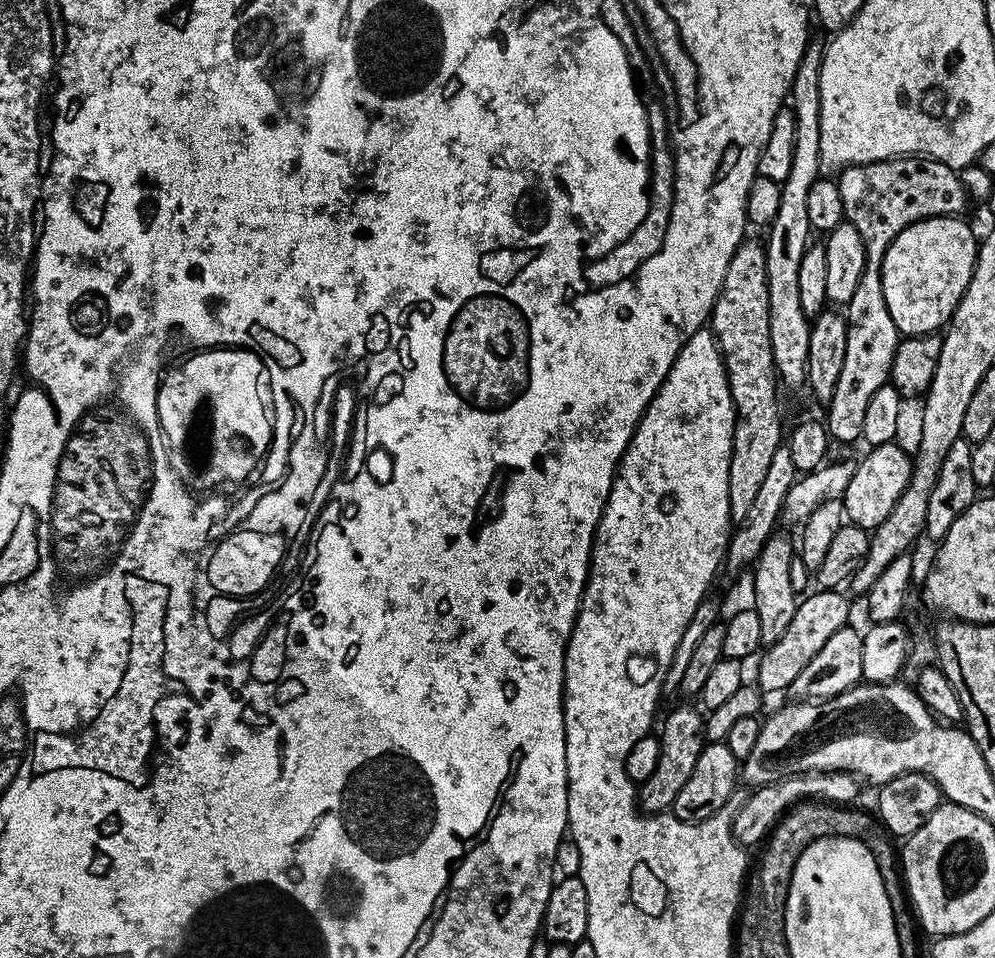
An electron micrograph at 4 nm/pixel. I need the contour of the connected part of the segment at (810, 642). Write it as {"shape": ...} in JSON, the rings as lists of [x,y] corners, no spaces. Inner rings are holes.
{"shape":[[[816,590],[816,593],[814,592],[805,595],[797,603],[794,619],[790,621],[790,626],[786,626],[786,634],[782,634],[782,638],[778,638],[778,642],[767,645],[759,653],[760,665],[756,668],[754,680],[761,693],[783,693],[792,685],[794,678],[798,678],[798,674],[802,674],[802,670],[806,670],[810,658],[814,658],[814,654],[818,654],[818,650],[822,650],[824,643],[836,631],[842,630],[849,623],[848,600],[843,596],[843,591]]]}

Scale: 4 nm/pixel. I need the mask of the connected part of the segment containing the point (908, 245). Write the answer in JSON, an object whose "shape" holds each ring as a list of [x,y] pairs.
{"shape":[[[931,216],[928,220],[920,220],[912,224],[886,250],[880,277],[882,278],[882,294],[886,294],[886,310],[890,310],[890,318],[894,318],[897,333],[905,337],[927,336],[936,334],[952,319],[954,310],[972,280],[972,271],[976,265],[978,236],[966,221],[955,216]]]}

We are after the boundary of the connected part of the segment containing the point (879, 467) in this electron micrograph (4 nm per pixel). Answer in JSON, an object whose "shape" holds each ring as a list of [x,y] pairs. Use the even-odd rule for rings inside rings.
{"shape":[[[899,443],[877,444],[857,463],[854,470],[854,478],[850,478],[850,486],[846,486],[843,494],[844,515],[851,523],[859,528],[869,530],[877,528],[882,522],[886,522],[886,514],[894,510],[894,502],[902,498],[902,490],[912,477],[913,457],[908,456],[899,448]]]}

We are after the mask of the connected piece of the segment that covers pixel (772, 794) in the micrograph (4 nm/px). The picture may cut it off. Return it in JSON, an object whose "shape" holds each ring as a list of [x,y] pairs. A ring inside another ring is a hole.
{"shape":[[[813,772],[803,776],[789,776],[788,779],[779,780],[773,784],[759,785],[753,791],[756,793],[749,800],[745,799],[741,803],[738,814],[732,823],[732,836],[737,844],[741,846],[749,846],[748,844],[756,843],[759,845],[771,833],[776,826],[777,820],[789,808],[809,798],[848,806],[855,801],[852,799],[859,794],[860,787],[862,787],[861,781],[846,772]]]}

